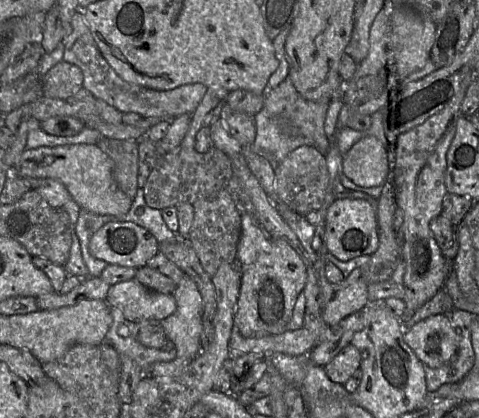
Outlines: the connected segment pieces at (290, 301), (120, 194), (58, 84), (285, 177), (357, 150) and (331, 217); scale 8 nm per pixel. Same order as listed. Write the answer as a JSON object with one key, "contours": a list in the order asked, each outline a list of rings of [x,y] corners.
{"contours":[[[[272,240],[269,252],[260,253],[254,263],[242,267],[234,326],[244,338],[282,334],[306,280],[306,261],[285,240]]],[[[69,144],[55,147],[40,146],[26,149],[17,165],[10,169],[22,178],[55,179],[65,185],[72,198],[81,208],[98,215],[125,215],[132,204],[132,199],[118,186],[114,178],[114,161],[108,157],[96,144]]],[[[64,60],[54,65],[41,80],[43,95],[55,99],[67,99],[83,87],[82,70]]],[[[304,145],[290,152],[274,168],[275,197],[296,213],[306,216],[319,210],[328,192],[328,170],[326,158],[314,147]]],[[[370,136],[358,140],[342,159],[341,176],[359,187],[383,186],[388,174],[385,146]]],[[[365,199],[333,200],[326,211],[323,243],[327,251],[340,261],[349,261],[361,255],[371,256],[379,245],[374,206]]]]}

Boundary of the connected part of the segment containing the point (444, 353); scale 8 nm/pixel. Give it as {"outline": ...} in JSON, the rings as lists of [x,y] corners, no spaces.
{"outline":[[[446,313],[432,315],[410,326],[403,324],[403,338],[417,358],[431,368],[450,362],[459,347],[459,336]]]}

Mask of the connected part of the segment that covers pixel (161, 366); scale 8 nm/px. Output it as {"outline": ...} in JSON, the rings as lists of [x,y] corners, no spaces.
{"outline":[[[184,275],[177,285],[174,293],[177,309],[175,313],[160,322],[169,341],[174,344],[176,357],[170,362],[159,362],[151,366],[148,375],[153,377],[171,377],[181,376],[189,365],[201,353],[200,335],[203,330],[203,302],[201,294],[196,283],[188,276]]]}

